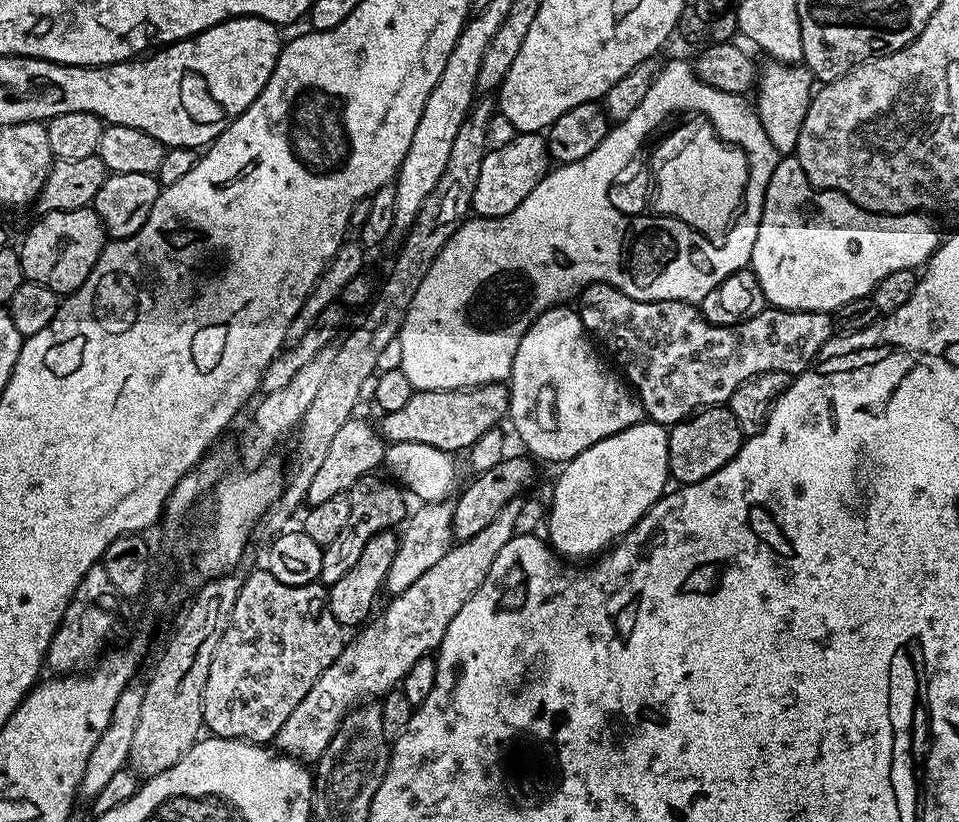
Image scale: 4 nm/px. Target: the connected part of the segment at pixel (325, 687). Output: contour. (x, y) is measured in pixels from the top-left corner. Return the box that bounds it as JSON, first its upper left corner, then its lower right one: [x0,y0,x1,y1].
[275,498,524,762]

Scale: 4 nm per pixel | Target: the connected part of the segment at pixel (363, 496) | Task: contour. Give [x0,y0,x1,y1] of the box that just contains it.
[319,474,410,586]

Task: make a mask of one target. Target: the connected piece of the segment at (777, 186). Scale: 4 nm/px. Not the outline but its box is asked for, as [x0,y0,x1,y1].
[750,154,942,314]

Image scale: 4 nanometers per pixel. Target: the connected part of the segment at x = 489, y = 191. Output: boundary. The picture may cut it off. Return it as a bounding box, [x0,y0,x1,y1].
[471,132,550,220]

